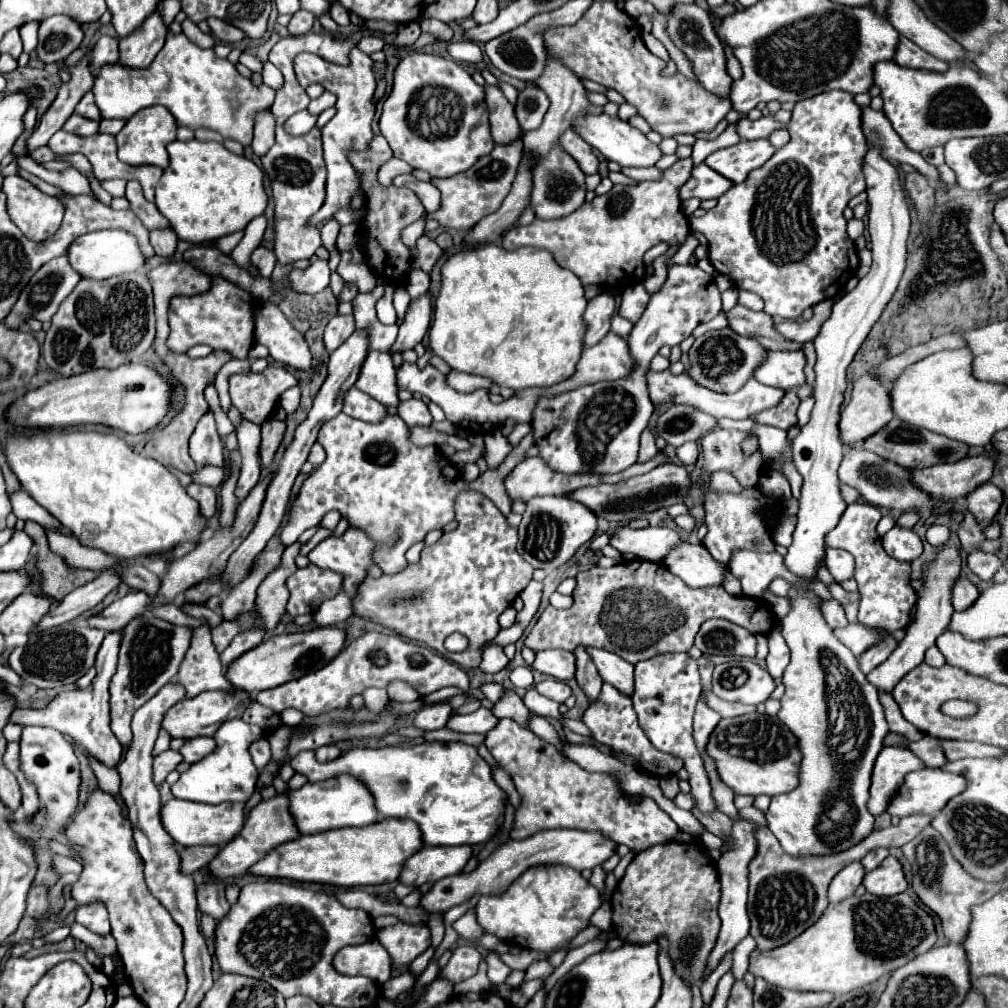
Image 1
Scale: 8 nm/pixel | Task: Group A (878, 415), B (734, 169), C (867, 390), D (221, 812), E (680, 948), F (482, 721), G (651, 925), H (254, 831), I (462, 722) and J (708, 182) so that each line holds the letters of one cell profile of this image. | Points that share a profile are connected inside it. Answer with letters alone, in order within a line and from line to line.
A C
B
D
E G
F I
H
J

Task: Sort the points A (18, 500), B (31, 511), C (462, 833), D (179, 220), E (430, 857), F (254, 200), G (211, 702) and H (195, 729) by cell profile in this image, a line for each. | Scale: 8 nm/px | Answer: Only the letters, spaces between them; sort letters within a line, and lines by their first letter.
A B
C
D F
E
G H

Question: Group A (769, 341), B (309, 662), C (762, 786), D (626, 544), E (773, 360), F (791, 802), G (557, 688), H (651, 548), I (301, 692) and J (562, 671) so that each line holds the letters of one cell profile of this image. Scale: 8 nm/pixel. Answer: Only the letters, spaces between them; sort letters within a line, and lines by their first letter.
A
B
C
D H
E
F
G
I
J

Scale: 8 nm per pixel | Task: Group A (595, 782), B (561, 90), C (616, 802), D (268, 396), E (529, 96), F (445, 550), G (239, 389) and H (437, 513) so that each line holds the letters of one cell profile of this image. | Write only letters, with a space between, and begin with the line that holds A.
A C
B
D G
E
F
H

